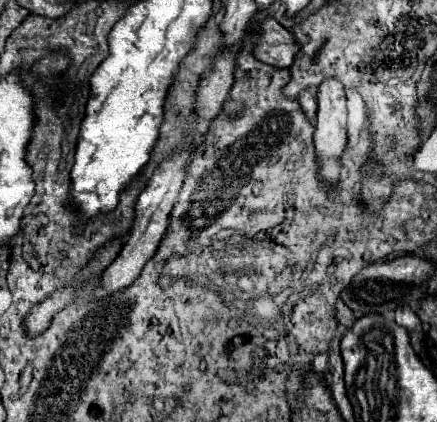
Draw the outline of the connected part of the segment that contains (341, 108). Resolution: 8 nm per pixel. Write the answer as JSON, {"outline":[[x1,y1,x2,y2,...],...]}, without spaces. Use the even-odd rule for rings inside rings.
{"outline":[[330,78,318,86,318,114,316,114,316,132,314,132,314,144,318,152,318,162,322,164,320,172,326,182,336,182,340,176,340,164,338,164,338,154,342,154,346,146,346,96,344,96,344,86,336,80]]}

